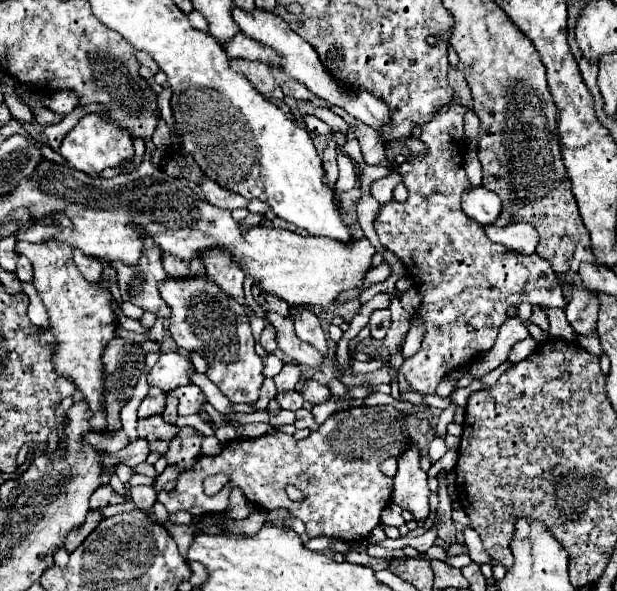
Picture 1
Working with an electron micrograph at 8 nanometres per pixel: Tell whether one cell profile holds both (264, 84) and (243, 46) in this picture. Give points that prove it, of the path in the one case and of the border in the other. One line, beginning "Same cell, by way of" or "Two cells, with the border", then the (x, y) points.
Two cells, with the border (229, 59), (243, 58), (249, 61), (258, 61), (264, 63), (265, 65), (268, 65), (269, 67), (272, 67), (274, 70)

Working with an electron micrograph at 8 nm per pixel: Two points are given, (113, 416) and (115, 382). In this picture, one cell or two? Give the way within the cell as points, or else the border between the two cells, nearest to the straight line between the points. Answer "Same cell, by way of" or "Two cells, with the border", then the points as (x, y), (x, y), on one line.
Same cell, by way of (110, 399)

